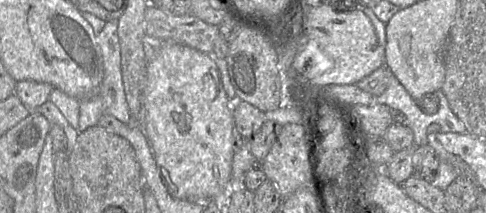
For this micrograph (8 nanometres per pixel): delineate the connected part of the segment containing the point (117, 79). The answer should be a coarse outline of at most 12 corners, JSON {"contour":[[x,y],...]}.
{"contour":[[118,20],[96,35],[104,77],[80,99],[78,131],[103,115],[132,124],[122,72]]}

